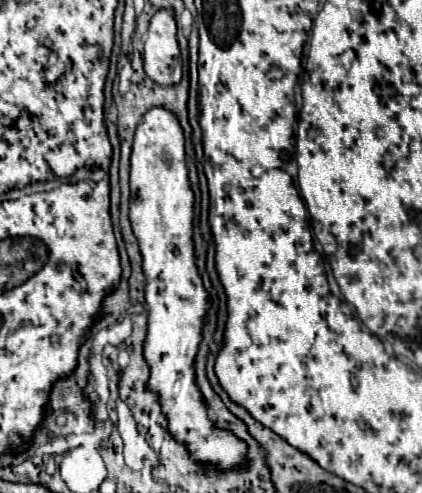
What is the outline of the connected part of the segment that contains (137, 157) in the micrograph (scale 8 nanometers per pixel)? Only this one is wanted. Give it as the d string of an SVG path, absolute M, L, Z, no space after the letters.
M146 111L136 129L130 156L130 192L130 222L140 243L148 281L148 335L144 343L144 357L150 365L148 387L160 393L172 437L184 443L194 459L230 469L244 461L246 445L208 421L208 409L194 383L194 357L202 339L200 331L208 309L208 295L194 263L194 193L184 163L184 135L170 111Z

